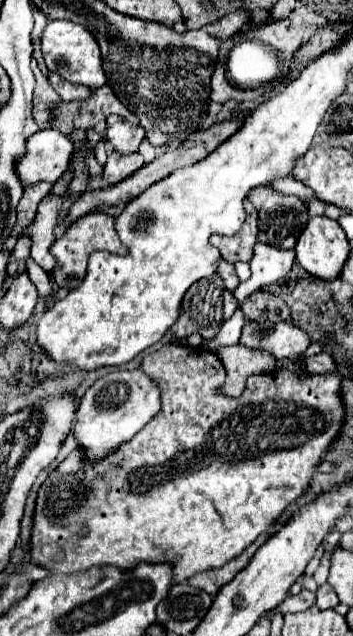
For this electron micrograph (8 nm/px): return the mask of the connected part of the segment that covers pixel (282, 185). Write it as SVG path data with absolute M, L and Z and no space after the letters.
M284 175L282 179L274 179L274 183L270 183L270 187L274 187L278 193L296 195L296 197L300 197L300 199L310 199L310 197L314 197L314 193L310 191L310 187L306 187L304 183L298 183L292 175Z

